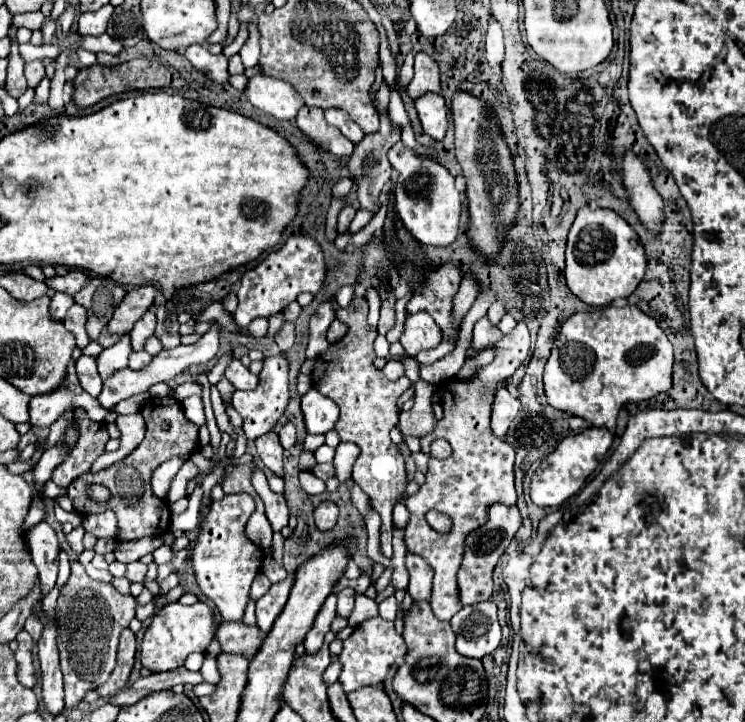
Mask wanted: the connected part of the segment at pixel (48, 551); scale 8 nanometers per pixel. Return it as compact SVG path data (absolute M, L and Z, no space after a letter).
M43 520L27 530L27 544L31 548L31 556L35 566L39 568L41 578L41 594L47 596L55 588L57 578L57 566L53 566L53 560L59 552L59 540L53 532L53 528Z

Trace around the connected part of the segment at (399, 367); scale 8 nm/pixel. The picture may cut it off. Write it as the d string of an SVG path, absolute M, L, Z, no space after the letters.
M389 360L389 362L385 364L385 368L383 368L383 374L385 374L387 380L395 382L397 378L403 376L403 364L401 364L399 360Z

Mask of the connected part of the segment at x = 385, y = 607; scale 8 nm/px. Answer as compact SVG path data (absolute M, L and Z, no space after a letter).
M387 596L383 602L379 602L379 616L385 620L395 620L397 614L397 602L395 596Z

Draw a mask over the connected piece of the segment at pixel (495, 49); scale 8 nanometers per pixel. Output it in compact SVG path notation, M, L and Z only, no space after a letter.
M489 28L487 40L485 40L485 50L487 50L487 62L491 66L499 66L503 60L503 36L499 28Z

